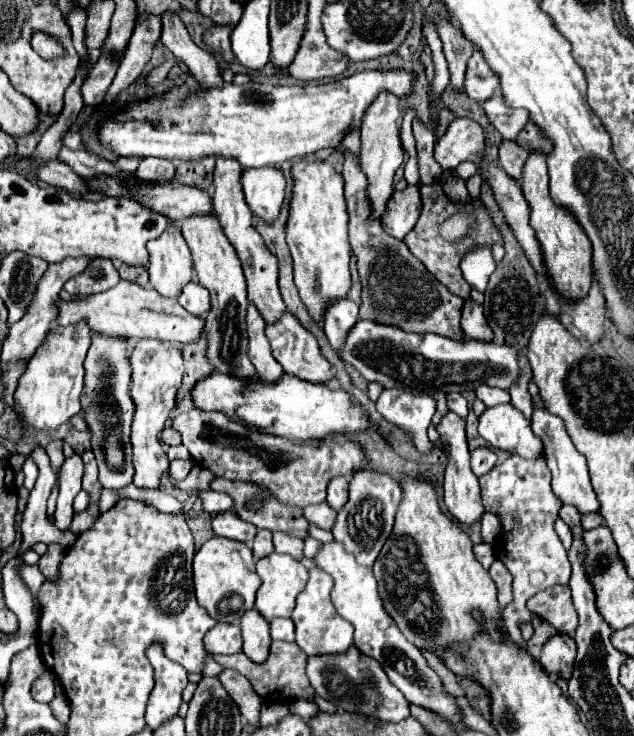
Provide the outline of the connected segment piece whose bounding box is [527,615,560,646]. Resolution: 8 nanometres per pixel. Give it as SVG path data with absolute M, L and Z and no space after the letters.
M533 615L531 624L534 628L534 634L527 642L527 646L543 645L551 637L560 634L558 630L550 626L546 621L540 620L539 616Z

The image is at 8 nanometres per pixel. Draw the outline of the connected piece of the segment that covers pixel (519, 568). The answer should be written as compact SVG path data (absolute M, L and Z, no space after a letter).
M508 454L502 464L480 476L480 488L484 512L492 512L500 518L502 532L496 542L498 560L514 578L514 600L502 610L504 628L516 644L524 646L520 624L526 622L528 598L554 584L568 584L570 578L568 554L554 530L554 522L558 520L562 502L552 492L550 472L544 458L540 456L526 460L516 454Z

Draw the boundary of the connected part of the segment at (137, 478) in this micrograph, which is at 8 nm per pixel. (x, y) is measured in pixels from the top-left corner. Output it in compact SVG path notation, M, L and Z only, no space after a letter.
M138 340L132 354L132 384L130 384L130 396L134 400L136 412L132 422L132 450L134 450L134 486L158 490L162 474L168 470L168 456L160 446L160 432L164 428L164 422L168 420L170 412L174 410L174 398L176 390L180 388L182 374L184 374L184 360L182 352L168 342L162 340Z

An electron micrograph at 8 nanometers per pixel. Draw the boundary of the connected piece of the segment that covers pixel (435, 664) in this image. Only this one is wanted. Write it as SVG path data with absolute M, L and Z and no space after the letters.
M421 651L421 652L428 661L429 666L441 678L445 689L453 696L465 697L464 691L462 690L462 688L460 688L456 676L450 670L446 669L444 664L440 662L434 654L428 651Z

